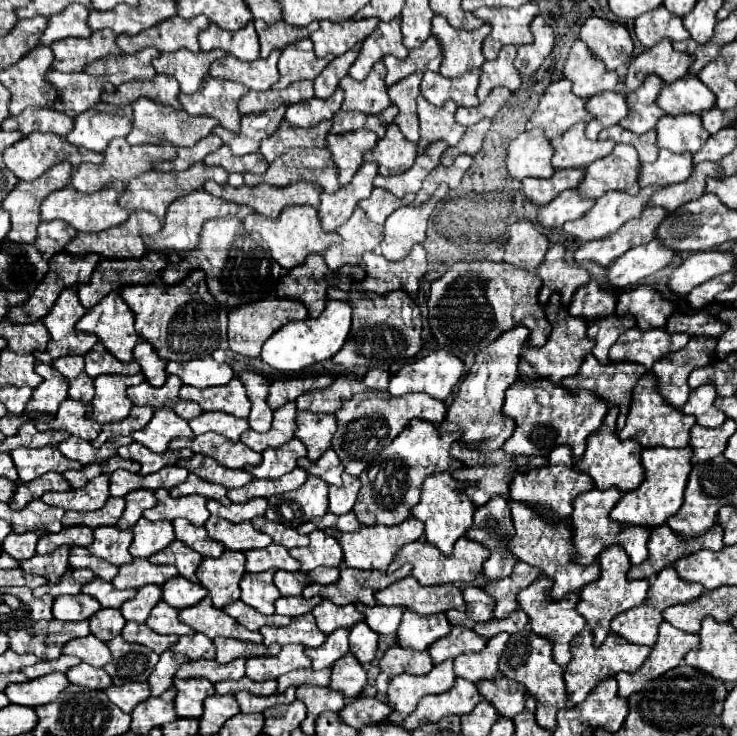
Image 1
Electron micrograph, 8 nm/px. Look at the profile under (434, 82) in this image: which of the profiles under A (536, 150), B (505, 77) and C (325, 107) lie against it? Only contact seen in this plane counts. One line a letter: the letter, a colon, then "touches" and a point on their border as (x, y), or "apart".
A: apart
B: touches (478, 77)
C: apart

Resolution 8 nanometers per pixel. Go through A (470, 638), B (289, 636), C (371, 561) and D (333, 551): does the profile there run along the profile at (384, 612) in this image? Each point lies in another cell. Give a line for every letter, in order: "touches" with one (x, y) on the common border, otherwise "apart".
A: apart
B: apart
C: apart
D: apart

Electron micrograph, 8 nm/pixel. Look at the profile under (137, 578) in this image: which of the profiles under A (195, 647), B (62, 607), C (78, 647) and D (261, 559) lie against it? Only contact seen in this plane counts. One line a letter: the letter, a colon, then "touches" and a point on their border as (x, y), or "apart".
A: apart
B: apart
C: apart
D: apart

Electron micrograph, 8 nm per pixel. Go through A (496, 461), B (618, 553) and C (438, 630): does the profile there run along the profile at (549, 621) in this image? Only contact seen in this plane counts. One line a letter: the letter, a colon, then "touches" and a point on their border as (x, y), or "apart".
A: apart
B: touches (579, 612)
C: apart

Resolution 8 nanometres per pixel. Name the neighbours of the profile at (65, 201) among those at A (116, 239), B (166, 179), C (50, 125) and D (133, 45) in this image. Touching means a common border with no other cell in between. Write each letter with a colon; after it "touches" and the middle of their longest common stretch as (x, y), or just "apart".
A: touches (105, 229)
B: touches (120, 198)
C: apart
D: apart

